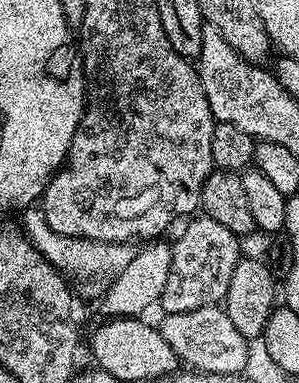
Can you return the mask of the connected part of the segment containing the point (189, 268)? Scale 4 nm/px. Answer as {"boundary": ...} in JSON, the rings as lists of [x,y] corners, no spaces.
{"boundary":[[[204,216],[194,217],[185,226],[185,231],[178,236],[177,242],[172,243],[173,256],[171,258],[171,272],[167,272],[167,284],[163,287],[163,296],[159,303],[160,309],[165,314],[178,314],[179,312],[191,312],[195,308],[215,306],[224,303],[227,296],[227,288],[231,284],[231,272],[235,272],[235,264],[241,261],[243,251],[239,243],[238,235],[231,233],[219,220],[211,220]]]}

